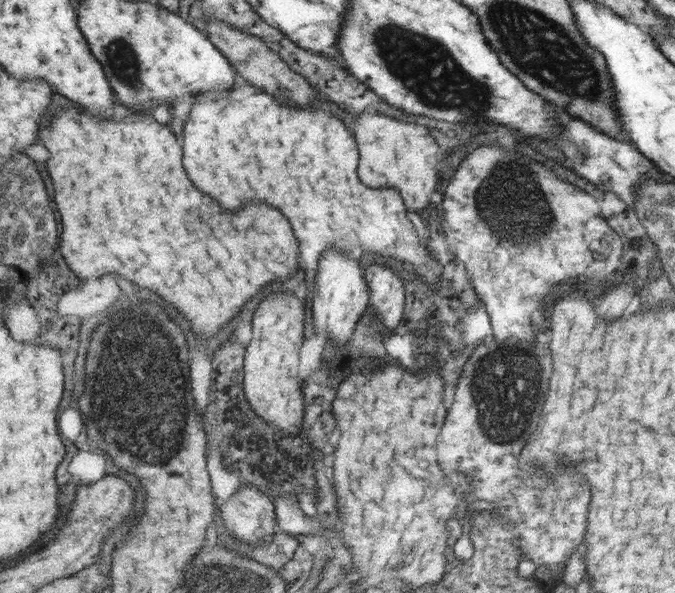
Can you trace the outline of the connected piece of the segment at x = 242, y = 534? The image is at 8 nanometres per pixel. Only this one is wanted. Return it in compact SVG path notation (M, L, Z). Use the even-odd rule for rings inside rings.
M239 486L220 506L220 514L224 528L242 543L263 546L272 541L275 504L260 488Z

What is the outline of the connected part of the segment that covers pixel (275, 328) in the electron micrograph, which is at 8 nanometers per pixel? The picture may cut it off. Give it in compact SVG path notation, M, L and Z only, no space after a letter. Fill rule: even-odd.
M294 292L268 294L254 312L252 339L243 358L243 390L254 412L278 431L296 435L302 431L306 416L305 382L300 380L300 349L308 338L308 304Z

